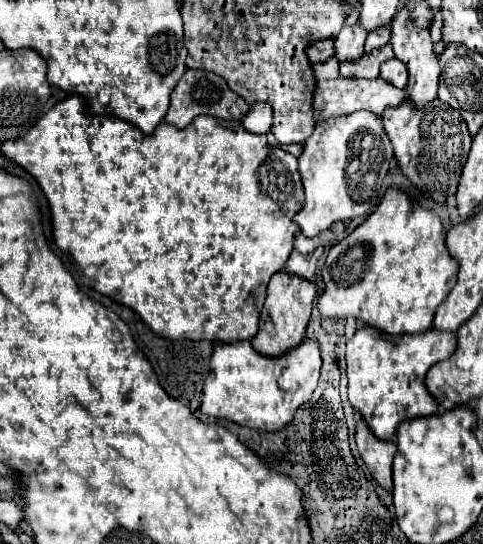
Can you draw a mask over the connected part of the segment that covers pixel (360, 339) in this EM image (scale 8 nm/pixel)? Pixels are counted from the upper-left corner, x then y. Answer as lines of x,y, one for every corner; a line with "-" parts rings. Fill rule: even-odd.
361,326
353,338
347,340
349,402
361,412
377,438
391,440
399,422
439,412
439,404
425,390
425,374
433,364
447,360
455,348
455,334
439,334
435,328
427,330
427,334
403,334
403,338
391,338
391,334

